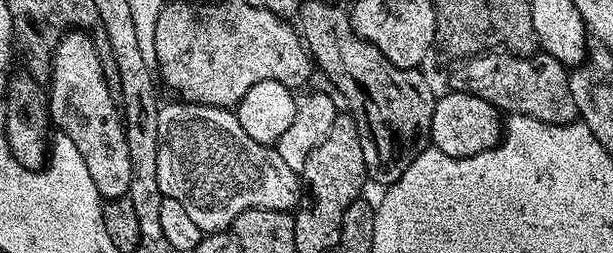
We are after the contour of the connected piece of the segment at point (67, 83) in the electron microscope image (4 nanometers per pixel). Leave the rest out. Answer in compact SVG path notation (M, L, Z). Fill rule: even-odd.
M70 32L58 42L57 49L53 51L51 73L47 83L47 105L50 123L60 133L68 136L75 148L79 148L79 156L83 156L83 164L87 164L87 172L91 172L91 180L95 180L95 188L102 199L126 197L131 188L131 152L127 152L125 123L121 121L115 95L107 88L107 80L103 76L103 68L95 52L95 44L88 34Z

